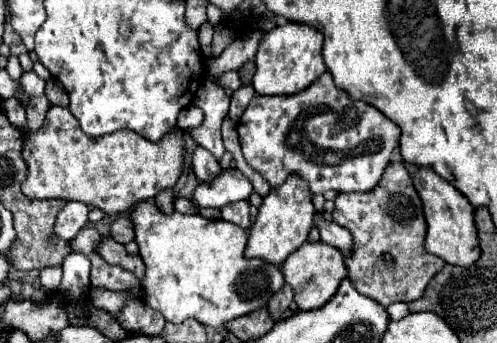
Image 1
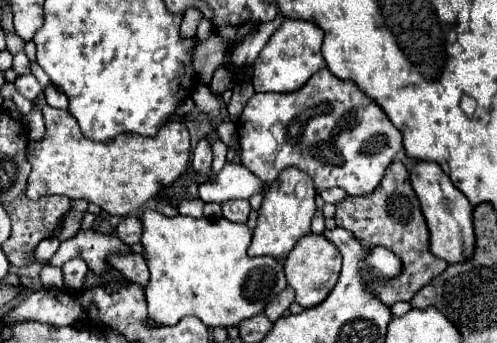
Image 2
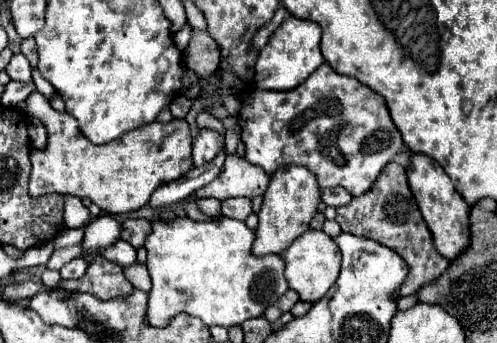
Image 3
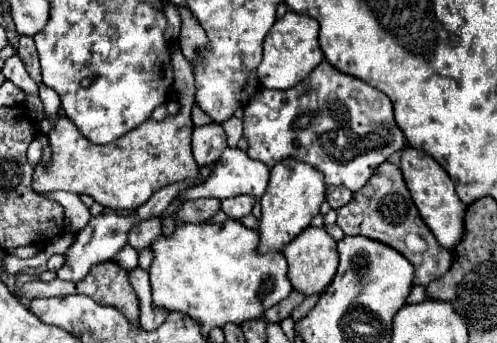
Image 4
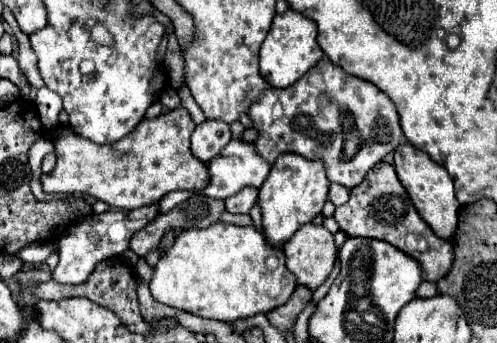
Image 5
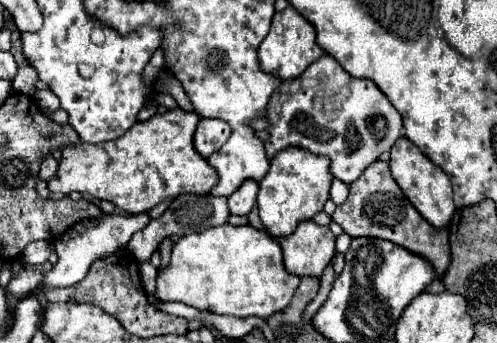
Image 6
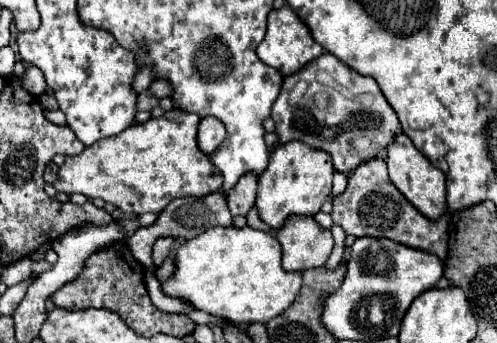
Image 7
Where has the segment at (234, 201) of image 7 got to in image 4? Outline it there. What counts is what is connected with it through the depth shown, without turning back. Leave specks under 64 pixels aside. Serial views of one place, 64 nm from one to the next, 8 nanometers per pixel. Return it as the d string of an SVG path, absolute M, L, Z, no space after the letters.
M234 196L234 198L226 198L222 202L222 210L226 212L228 218L240 220L240 218L244 218L244 216L248 216L252 212L254 202L256 200L252 196Z

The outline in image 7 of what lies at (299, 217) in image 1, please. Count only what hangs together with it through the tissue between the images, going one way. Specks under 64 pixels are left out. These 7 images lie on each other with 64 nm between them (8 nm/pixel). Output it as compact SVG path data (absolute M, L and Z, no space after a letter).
M300 142L276 146L270 154L266 172L258 178L256 208L262 222L266 222L274 230L280 230L286 218L290 218L292 214L314 216L316 212L320 212L324 200L332 192L332 174L332 158L326 152L312 152L312 148Z

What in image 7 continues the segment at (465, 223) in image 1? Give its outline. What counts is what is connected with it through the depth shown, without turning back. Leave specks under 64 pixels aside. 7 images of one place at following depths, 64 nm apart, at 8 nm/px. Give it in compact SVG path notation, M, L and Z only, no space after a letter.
M404 132L396 134L392 144L388 146L388 172L390 180L396 184L396 188L430 220L436 220L438 216L444 216L448 212L446 204L446 176L440 172L432 162L408 140Z

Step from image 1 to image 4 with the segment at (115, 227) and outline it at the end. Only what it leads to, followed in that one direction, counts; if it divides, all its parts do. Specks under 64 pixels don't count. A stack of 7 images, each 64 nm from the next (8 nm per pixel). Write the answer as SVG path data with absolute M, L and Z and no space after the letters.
M150 218L150 220L142 220L140 224L136 224L130 232L128 232L128 244L134 250L144 250L152 244L152 240L162 232L162 218Z

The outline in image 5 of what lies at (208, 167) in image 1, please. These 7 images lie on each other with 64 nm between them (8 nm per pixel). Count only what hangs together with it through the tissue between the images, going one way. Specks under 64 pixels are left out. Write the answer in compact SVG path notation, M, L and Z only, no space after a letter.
M206 120L196 126L192 134L192 152L194 156L208 164L214 156L220 154L220 150L232 140L230 126L226 122L218 120Z

